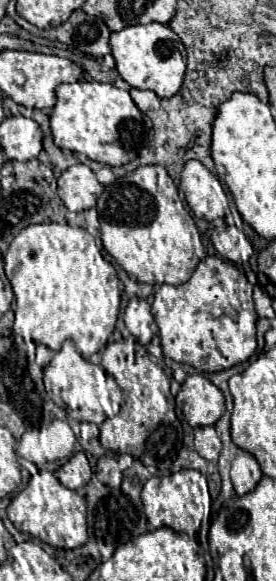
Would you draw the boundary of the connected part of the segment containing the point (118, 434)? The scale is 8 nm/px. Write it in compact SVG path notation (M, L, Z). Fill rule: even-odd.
M133 336L119 342L107 344L101 356L101 366L107 374L115 378L119 388L123 390L123 408L121 412L105 420L101 424L101 446L119 454L131 454L133 458L141 460L145 466L161 468L161 472L169 472L171 464L177 458L177 452L181 450L183 430L175 416L175 406L169 404L163 384L167 380L167 390L170 391L170 378L159 364L151 358L151 354L136 342Z

